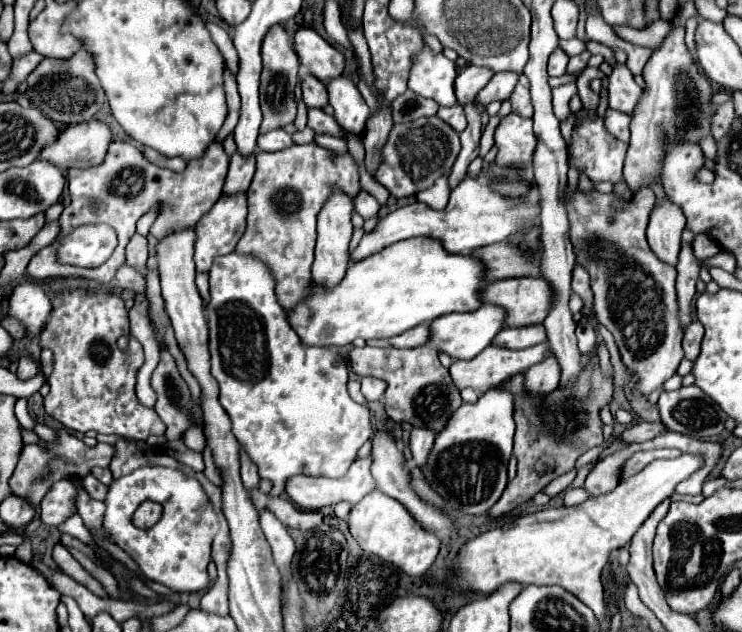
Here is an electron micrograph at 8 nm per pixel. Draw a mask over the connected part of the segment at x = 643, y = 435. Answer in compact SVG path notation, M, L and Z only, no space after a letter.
M641 421L637 425L629 425L623 431L623 441L625 443L643 443L643 441L655 439L663 433L667 433L667 427L663 423L645 423L645 421Z

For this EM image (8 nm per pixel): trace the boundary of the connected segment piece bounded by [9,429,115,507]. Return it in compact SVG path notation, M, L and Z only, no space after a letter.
M61 429L57 445L49 445L47 451L41 451L37 445L25 445L23 447L19 463L15 467L15 473L13 473L11 481L9 481L11 493L31 501L37 507L41 503L43 495L47 493L47 489L51 487L51 483L55 483L59 479L65 479L69 475L85 477L85 475L89 475L91 467L109 467L109 463L113 461L113 455L115 455L113 445L97 443L95 447L87 447L83 441L75 439L65 429Z

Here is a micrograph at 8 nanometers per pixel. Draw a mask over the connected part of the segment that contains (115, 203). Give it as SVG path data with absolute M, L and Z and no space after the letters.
M113 141L107 157L101 165L91 169L69 169L67 173L67 185L71 193L71 205L65 207L61 213L61 229L63 233L69 231L69 227L79 227L85 223L107 223L117 231L119 245L115 253L97 268L73 267L73 265L61 265L55 259L55 245L49 245L41 249L27 267L27 275L33 279L49 279L49 277L81 277L81 279L97 279L101 283L111 281L117 273L117 269L125 261L125 245L135 233L135 223L143 213L147 213L155 203L163 201L163 211L157 219L157 237L171 235L175 231L189 231L195 227L201 215L209 211L209 207L221 197L223 183L227 177L229 167L229 155L225 153L223 143L211 143L209 149L201 159L193 159L187 163L187 169L183 173L173 173L169 169L159 169L153 163L147 163L137 147L123 141Z

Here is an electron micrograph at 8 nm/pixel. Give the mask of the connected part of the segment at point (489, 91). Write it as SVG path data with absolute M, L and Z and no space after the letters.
M501 71L501 73L493 75L493 79L475 97L477 103L487 105L489 101L495 101L495 99L505 101L513 93L517 79L519 79L519 75L513 75L513 71Z

